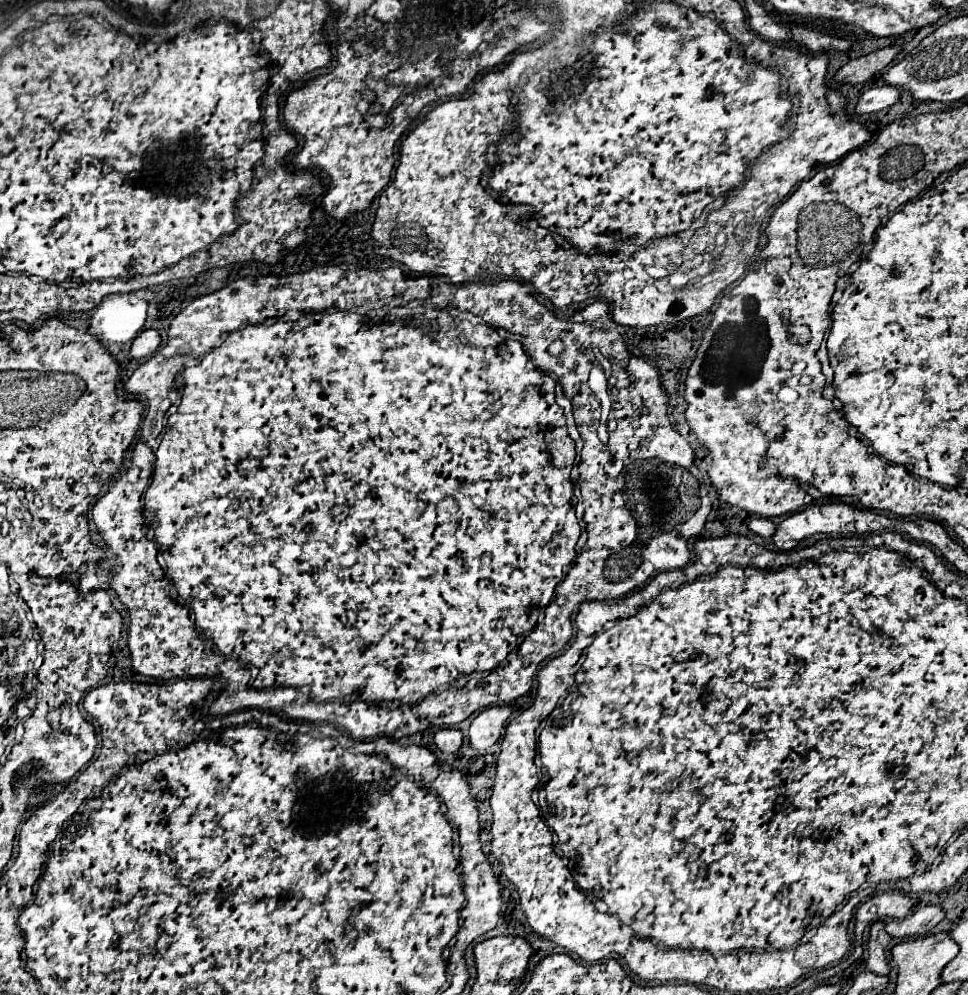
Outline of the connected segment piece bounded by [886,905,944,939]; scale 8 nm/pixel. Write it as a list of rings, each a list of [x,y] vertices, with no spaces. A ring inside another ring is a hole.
[[[936,905],[930,907],[920,907],[914,911],[914,915],[900,919],[900,921],[890,921],[886,925],[886,931],[894,939],[908,939],[908,937],[922,937],[926,935],[934,925],[938,925],[944,919],[944,911]]]

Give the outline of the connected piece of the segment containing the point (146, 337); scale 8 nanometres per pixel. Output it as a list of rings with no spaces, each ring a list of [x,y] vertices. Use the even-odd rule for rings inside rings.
[[[148,329],[148,331],[142,331],[134,341],[132,341],[132,349],[130,349],[130,355],[134,359],[142,359],[142,357],[150,357],[160,345],[160,335],[158,331],[154,329]]]

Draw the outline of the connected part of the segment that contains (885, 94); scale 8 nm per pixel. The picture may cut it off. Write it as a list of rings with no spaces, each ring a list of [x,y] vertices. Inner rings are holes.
[[[882,85],[882,87],[874,87],[868,89],[860,95],[858,105],[854,109],[856,115],[866,115],[866,113],[876,113],[880,109],[886,109],[890,105],[894,105],[900,99],[900,91],[896,87],[890,85]]]

